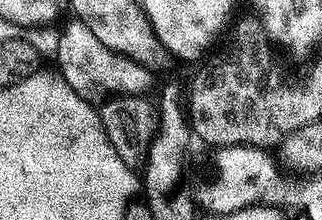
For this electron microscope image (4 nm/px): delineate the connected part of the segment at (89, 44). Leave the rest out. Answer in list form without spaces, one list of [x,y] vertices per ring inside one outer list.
[[[70,19],[66,30],[58,37],[58,69],[61,80],[87,99],[106,99],[111,95],[142,95],[150,85],[151,70],[129,61],[124,55],[104,47],[88,27],[77,19]]]

